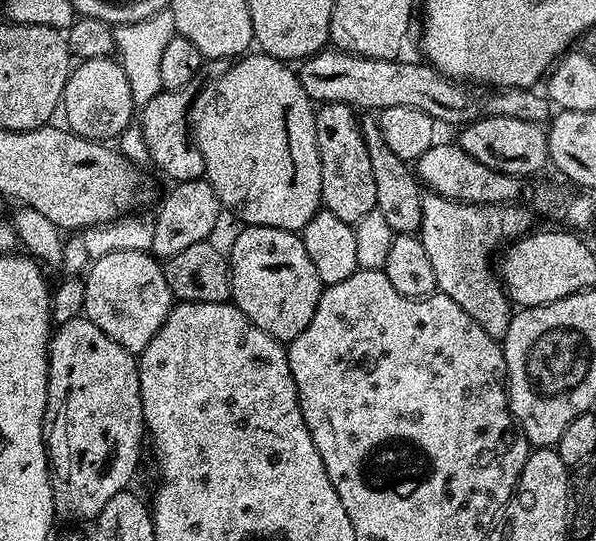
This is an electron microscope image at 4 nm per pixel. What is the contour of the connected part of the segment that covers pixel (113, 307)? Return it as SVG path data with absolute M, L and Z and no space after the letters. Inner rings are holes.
M121 249L117 253L105 253L105 257L94 260L91 269L84 276L84 316L93 321L105 337L113 337L121 349L125 349L136 357L143 354L145 345L157 337L157 329L165 325L165 321L173 306L173 296L169 285L165 281L163 263L154 255L145 251L134 251L133 249Z

